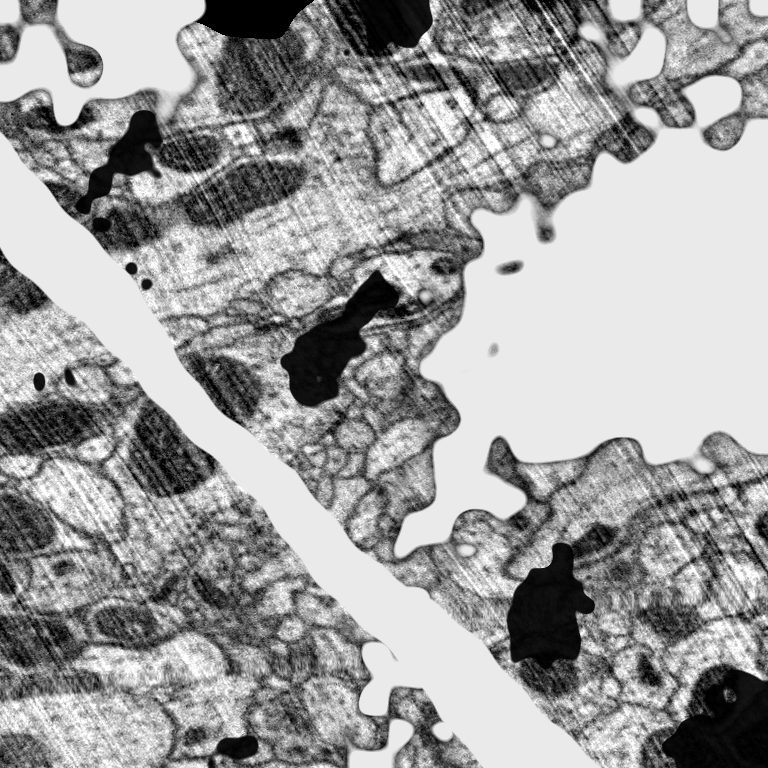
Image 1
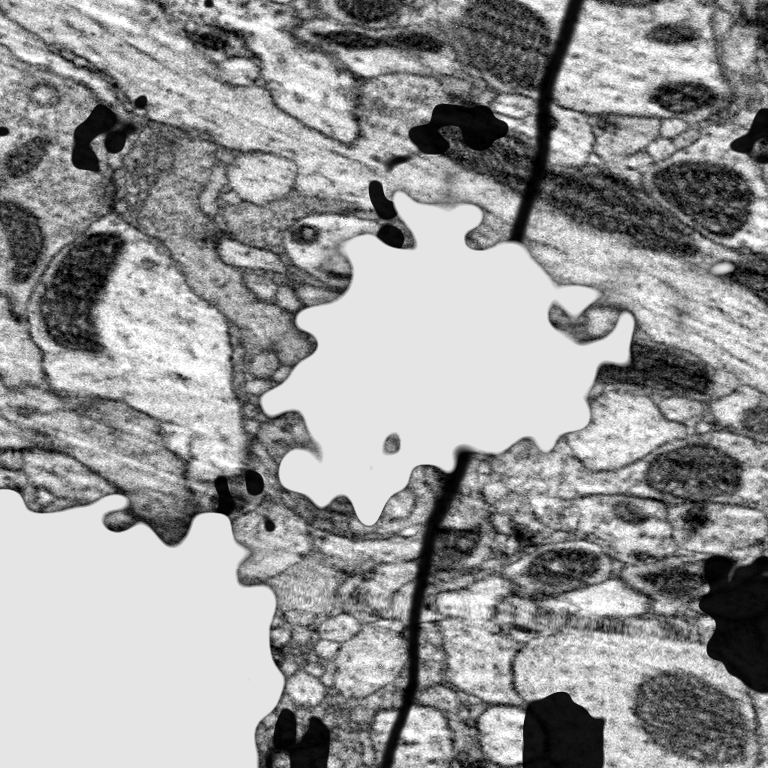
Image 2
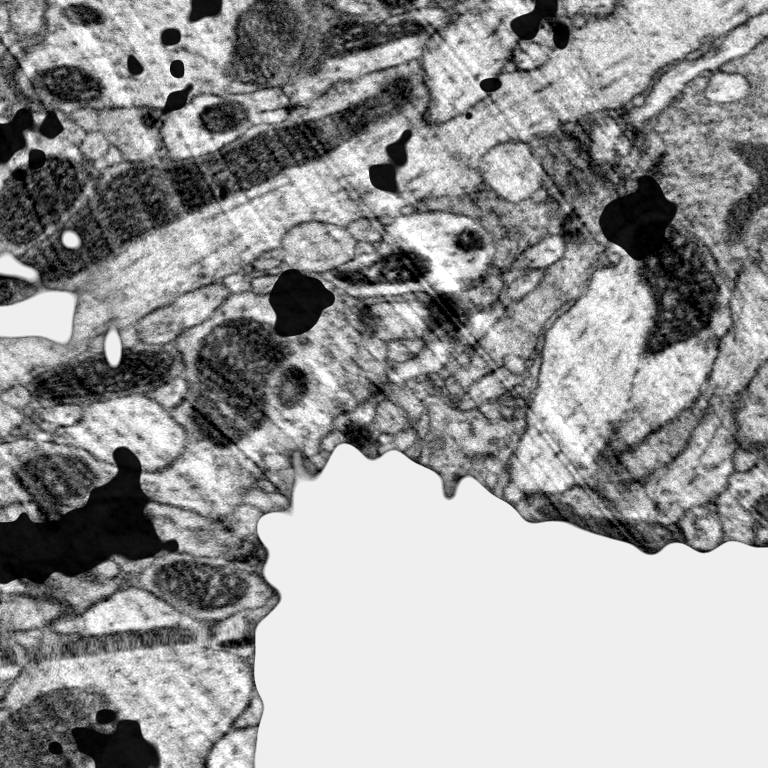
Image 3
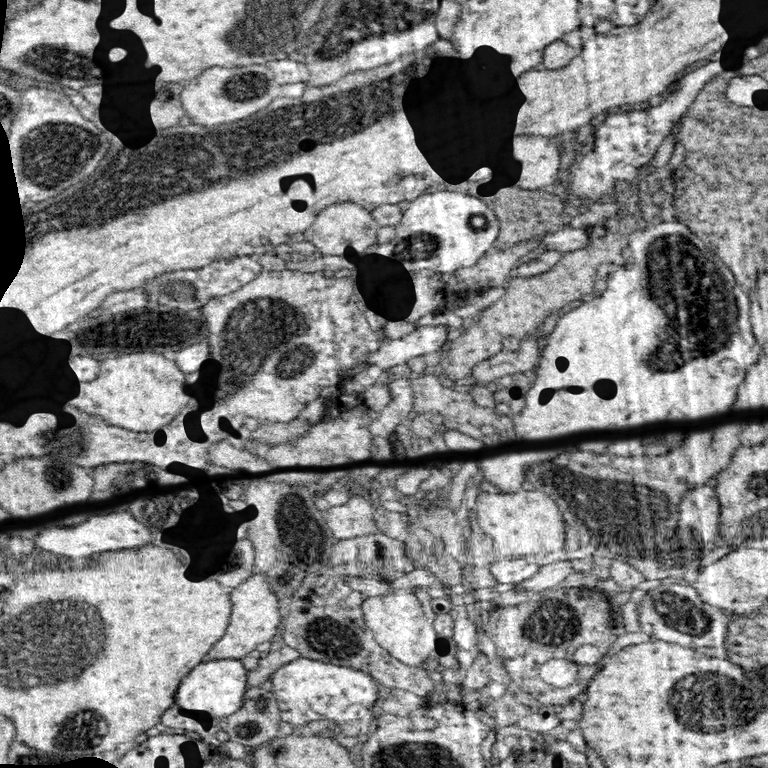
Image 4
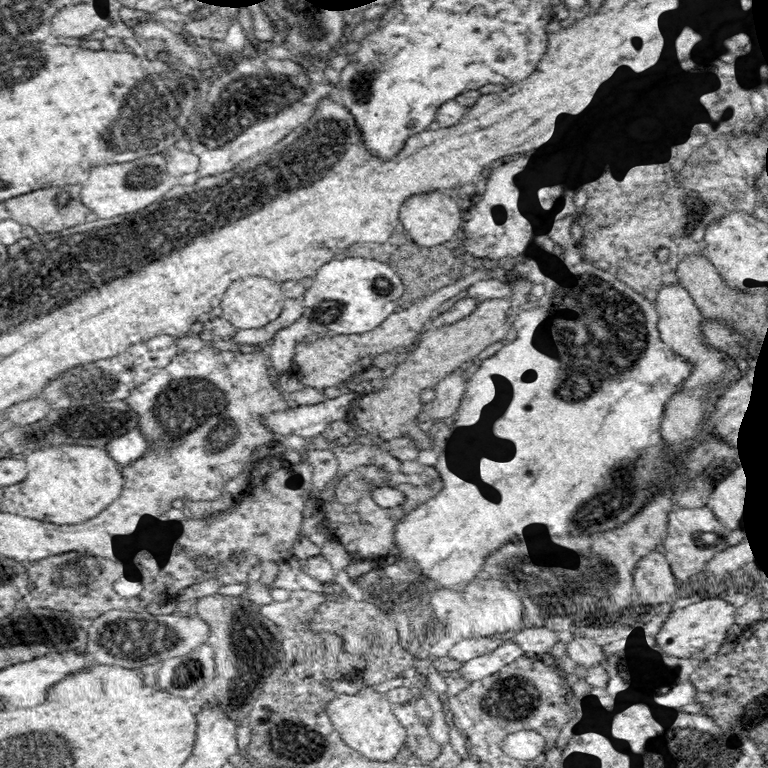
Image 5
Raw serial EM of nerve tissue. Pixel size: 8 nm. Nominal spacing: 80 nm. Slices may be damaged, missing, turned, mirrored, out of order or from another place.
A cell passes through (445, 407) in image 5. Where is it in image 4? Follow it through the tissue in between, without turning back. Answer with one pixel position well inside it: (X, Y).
(527, 357)

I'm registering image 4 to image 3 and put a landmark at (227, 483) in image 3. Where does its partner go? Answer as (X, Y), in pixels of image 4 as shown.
(212, 447)

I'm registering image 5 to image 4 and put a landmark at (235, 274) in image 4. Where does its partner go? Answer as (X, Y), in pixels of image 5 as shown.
(150, 360)

